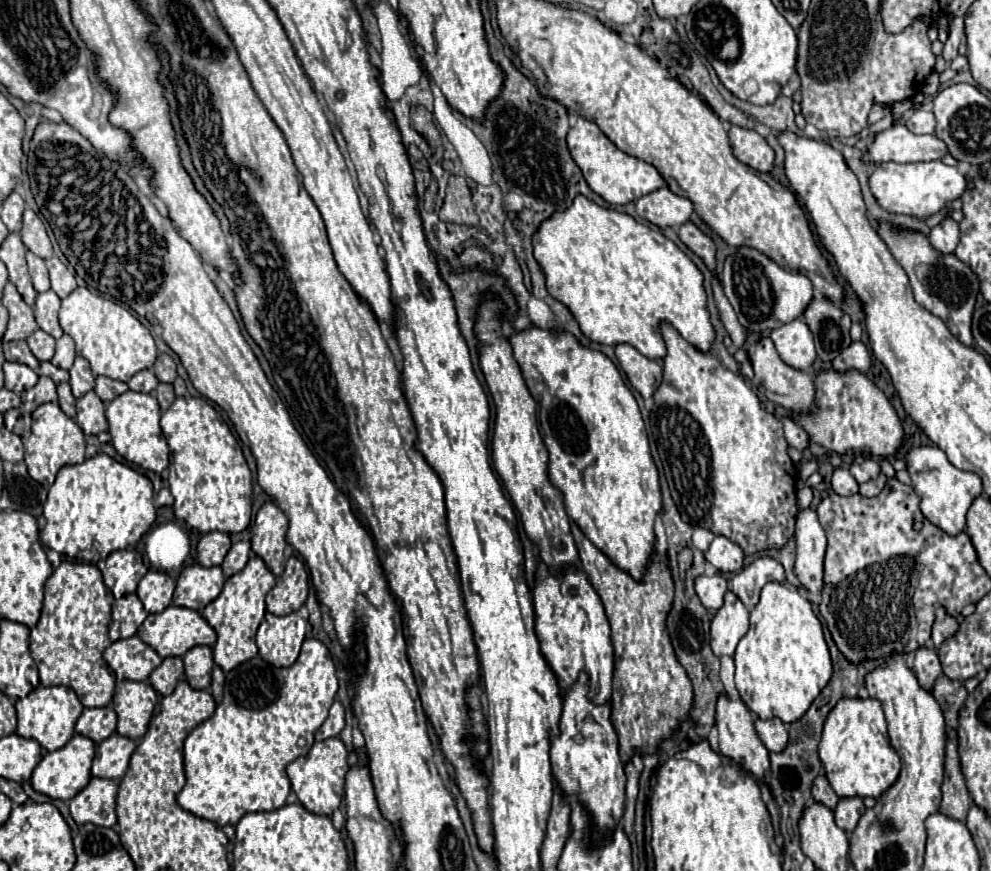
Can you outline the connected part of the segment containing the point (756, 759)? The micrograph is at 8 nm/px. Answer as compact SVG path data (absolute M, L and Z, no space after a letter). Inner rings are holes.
M728 694L718 696L716 702L716 726L720 732L720 752L728 758L732 758L736 764L740 764L744 770L752 772L758 780L766 778L766 774L770 772L770 758L768 758L768 750L762 744L762 740L758 738L756 730L754 730L754 720L752 720L752 712L746 708L746 704L742 700L734 700Z

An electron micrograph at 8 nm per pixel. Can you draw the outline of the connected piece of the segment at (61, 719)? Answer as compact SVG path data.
M38 686L26 698L16 702L16 712L18 712L16 734L40 742L40 746L48 752L58 750L74 736L74 726L76 726L76 720L82 714L82 710L84 710L84 706L80 704L80 700L76 698L72 688L68 688L68 686L50 686L50 688Z

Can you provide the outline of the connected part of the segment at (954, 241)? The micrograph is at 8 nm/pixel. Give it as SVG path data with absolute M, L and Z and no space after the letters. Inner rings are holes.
M952 218L942 220L936 228L932 228L930 232L930 244L942 252L942 254L952 254L954 248L958 246L960 240L960 230L958 230L958 222L954 222Z

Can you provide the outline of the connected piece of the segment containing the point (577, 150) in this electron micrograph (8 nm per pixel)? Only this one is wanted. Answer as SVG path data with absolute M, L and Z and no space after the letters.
M578 118L578 122L570 128L566 140L568 140L568 150L574 158L574 162L580 166L588 186L614 206L638 200L638 198L646 196L646 192L654 192L654 188L662 188L666 184L664 178L660 176L660 172L652 164L618 150L600 132L600 128L586 118Z

